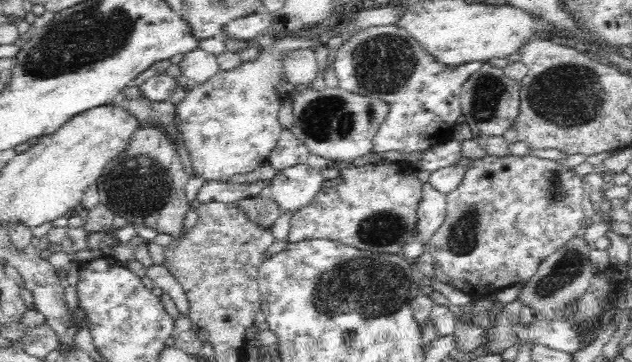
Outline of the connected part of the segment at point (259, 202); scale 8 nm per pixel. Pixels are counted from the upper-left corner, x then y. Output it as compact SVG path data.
M250 197L237 200L235 207L247 217L247 220L261 229L271 230L281 212L279 206L269 198Z

